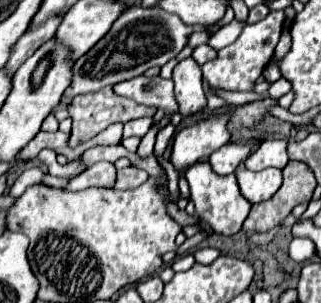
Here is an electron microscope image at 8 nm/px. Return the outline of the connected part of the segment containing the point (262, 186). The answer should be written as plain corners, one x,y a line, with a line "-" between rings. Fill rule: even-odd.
276,167
258,171
258,173
244,169
244,171
238,171
236,177
238,177
242,195
250,203
260,203
260,201
270,199
282,185
282,171

